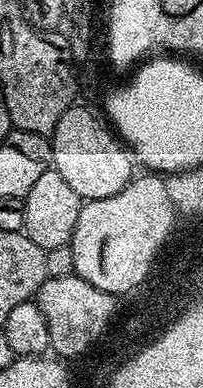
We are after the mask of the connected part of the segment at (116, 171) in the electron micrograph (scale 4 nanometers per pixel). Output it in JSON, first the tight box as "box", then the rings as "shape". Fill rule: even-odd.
{"box":[51,106,135,201],"shape":[[[80,106],[68,108],[51,133],[51,143],[53,145],[52,171],[63,174],[67,186],[71,186],[71,190],[75,190],[75,194],[79,194],[82,201],[111,198],[111,194],[119,194],[119,190],[126,188],[129,181],[134,179],[135,160],[129,148],[119,142],[118,137],[111,131],[110,125],[100,115],[97,117],[89,108],[80,108]]]}

